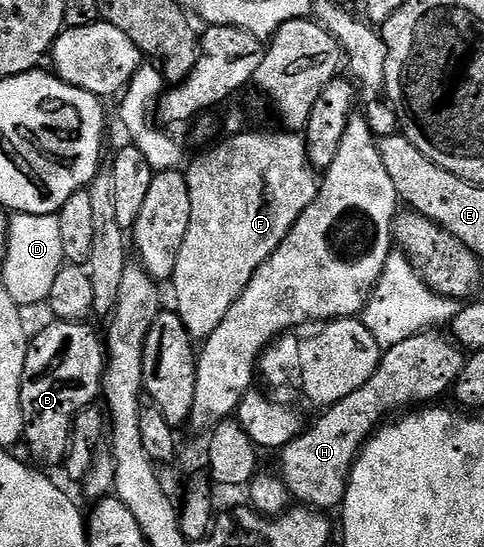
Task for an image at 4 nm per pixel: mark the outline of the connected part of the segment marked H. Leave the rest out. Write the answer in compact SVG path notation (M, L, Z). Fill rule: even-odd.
M440 330L419 332L414 338L406 338L406 342L398 342L398 346L383 349L378 370L374 370L374 378L366 386L358 386L354 394L346 394L346 398L325 407L313 424L311 421L298 438L282 449L278 472L293 501L313 510L339 509L344 503L352 465L372 433L389 418L413 406L439 401L436 399L455 385L466 356L451 335L442 333Z

